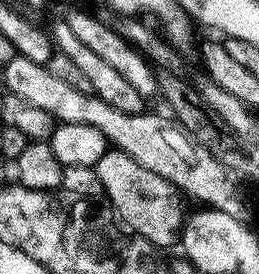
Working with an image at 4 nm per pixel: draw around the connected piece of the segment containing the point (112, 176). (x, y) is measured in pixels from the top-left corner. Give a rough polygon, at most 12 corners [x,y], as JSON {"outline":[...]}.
{"outline":[[113,147],[96,168],[119,222],[173,246],[184,197]]}

